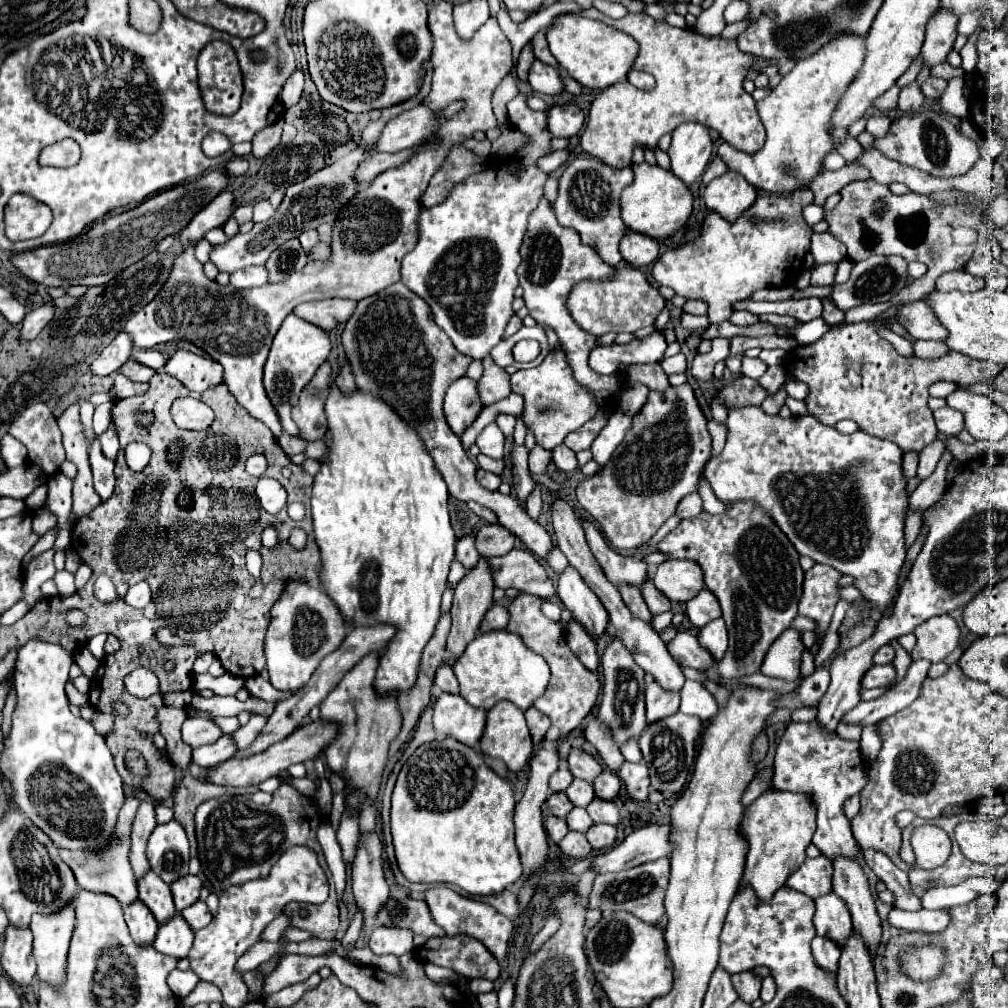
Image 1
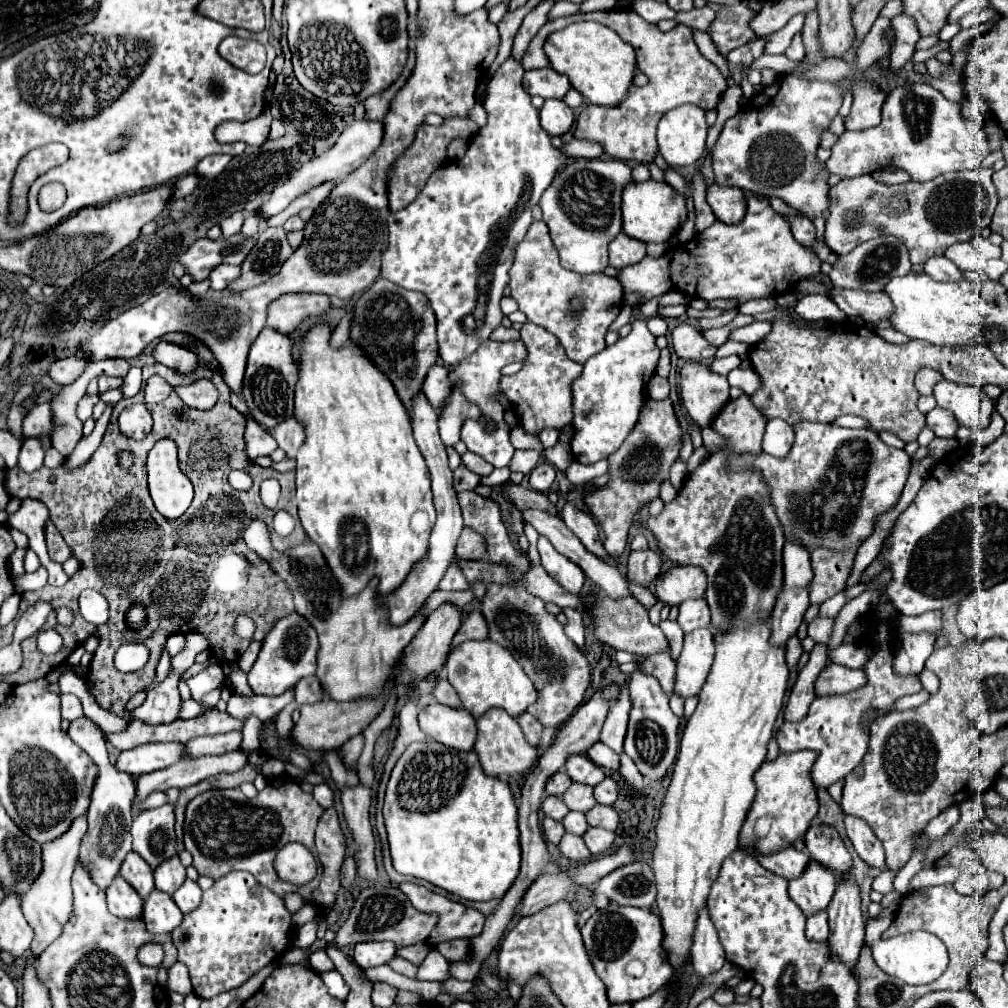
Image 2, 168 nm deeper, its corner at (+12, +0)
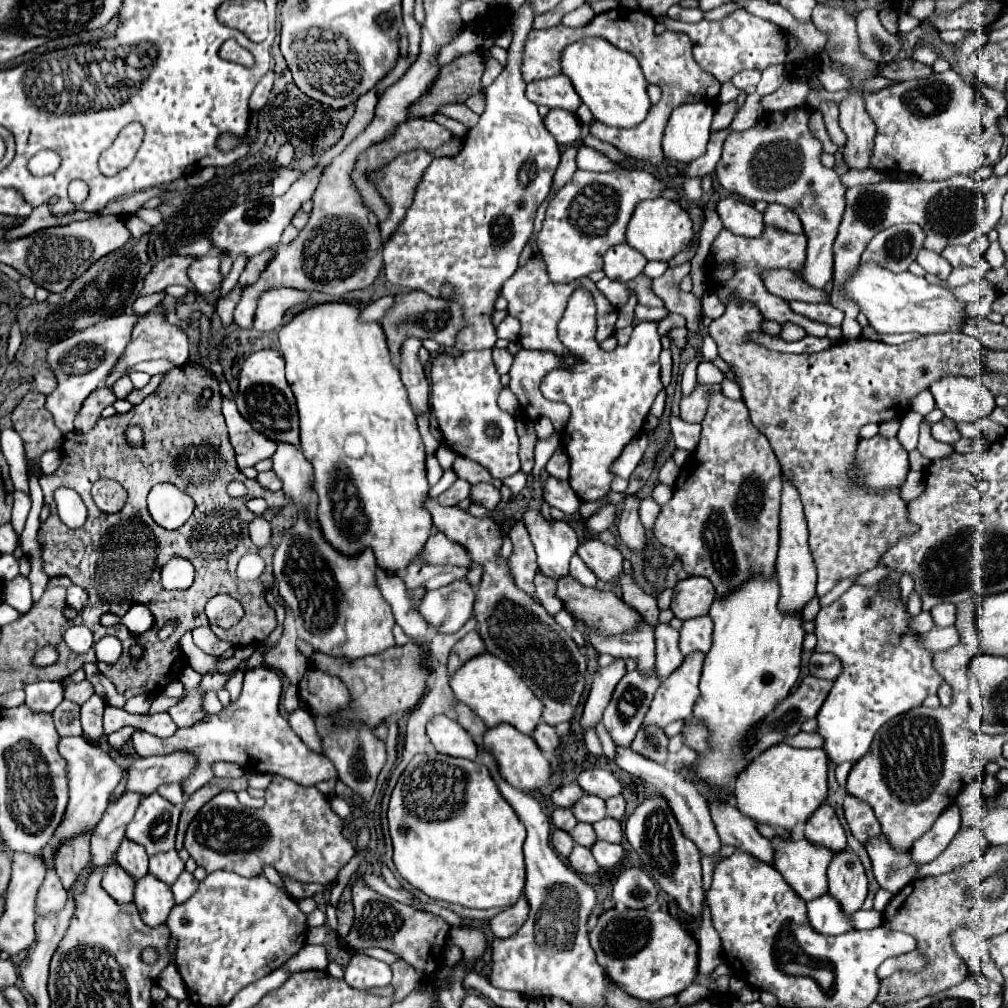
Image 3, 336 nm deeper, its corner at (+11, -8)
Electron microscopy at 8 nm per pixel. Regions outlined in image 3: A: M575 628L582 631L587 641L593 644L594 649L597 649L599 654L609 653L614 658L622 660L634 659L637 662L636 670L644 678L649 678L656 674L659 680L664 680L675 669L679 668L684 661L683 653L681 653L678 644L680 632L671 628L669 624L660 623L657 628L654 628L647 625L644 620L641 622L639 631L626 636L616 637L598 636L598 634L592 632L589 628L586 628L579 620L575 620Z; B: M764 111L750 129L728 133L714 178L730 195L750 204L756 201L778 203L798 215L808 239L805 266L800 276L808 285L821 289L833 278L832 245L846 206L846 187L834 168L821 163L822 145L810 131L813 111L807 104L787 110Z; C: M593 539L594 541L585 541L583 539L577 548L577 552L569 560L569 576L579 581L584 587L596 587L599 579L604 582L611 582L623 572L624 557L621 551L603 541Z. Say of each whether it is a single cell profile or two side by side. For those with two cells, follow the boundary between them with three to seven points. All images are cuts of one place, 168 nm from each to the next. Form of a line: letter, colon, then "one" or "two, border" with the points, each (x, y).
A: two, border (654, 628), (654, 668), (656, 673)
B: one
C: two, border (577, 552), (584, 564), (598, 579)

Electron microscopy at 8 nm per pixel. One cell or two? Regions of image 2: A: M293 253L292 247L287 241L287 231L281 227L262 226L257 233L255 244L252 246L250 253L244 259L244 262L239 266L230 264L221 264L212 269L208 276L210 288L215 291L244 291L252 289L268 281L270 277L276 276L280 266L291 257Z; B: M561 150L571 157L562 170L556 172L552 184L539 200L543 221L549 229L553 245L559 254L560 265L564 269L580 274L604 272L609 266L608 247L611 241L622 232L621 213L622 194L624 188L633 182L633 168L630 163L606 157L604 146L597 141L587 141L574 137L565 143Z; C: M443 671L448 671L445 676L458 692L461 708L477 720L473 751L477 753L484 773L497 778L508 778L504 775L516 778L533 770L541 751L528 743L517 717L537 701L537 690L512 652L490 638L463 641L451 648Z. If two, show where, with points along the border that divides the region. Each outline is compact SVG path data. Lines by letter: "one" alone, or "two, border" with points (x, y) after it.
A: two, border (239, 266), (238, 278), (233, 280), (226, 287), (227, 289)
B: two, border (605, 157), (588, 158), (571, 158)
C: two, border (516, 718), (503, 708), (493, 706), (476, 719)

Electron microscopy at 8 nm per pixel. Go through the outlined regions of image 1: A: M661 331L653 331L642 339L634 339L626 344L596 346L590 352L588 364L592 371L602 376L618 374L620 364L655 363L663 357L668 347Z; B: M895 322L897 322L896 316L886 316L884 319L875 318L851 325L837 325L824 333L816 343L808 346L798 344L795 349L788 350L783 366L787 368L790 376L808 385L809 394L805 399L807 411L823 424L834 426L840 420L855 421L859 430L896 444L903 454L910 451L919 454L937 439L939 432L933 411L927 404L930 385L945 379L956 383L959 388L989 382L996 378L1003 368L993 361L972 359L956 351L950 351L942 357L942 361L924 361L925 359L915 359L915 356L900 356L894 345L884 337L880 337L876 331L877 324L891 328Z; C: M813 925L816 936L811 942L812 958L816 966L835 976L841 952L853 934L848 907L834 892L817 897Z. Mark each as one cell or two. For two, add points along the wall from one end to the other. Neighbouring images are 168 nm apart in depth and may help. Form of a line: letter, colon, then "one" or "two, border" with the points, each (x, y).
A: one
B: one
C: two, border (816, 936), (824, 936), (833, 940), (841, 950)

